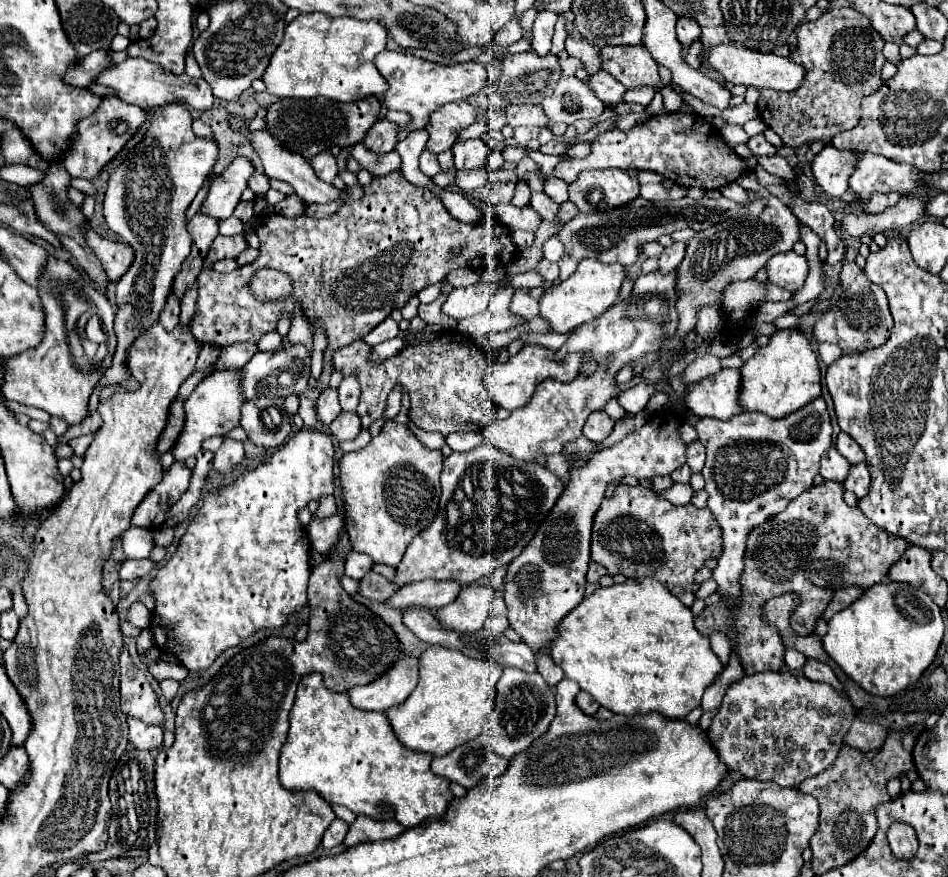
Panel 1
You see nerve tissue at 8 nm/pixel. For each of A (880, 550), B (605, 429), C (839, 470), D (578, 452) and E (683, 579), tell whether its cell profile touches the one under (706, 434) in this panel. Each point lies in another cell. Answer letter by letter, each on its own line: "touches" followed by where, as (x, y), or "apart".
A: touches (743, 564)
B: apart
C: touches (820, 458)
D: apart
E: touches (719, 529)

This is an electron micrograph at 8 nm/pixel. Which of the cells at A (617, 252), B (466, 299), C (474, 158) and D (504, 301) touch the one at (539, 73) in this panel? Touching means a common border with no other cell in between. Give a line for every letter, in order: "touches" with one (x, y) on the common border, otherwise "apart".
A: apart
B: apart
C: apart
D: apart

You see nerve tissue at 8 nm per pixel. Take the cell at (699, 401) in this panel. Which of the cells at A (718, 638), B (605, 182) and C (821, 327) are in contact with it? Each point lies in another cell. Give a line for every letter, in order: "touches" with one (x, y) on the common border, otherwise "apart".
A: apart
B: apart
C: apart

